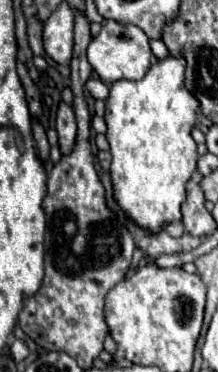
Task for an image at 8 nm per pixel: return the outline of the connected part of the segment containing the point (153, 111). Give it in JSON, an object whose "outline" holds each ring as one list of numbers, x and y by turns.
{"outline":[[168,55,166,59,158,59,152,61,148,73,140,79,140,81,116,81,110,85,110,97,106,101,106,139,110,143,110,153,112,153,112,165,110,165,110,177,112,177,112,185,114,185,114,195,116,201,120,203,120,207,126,211,126,215,130,219,134,219,140,227,148,229,148,231,158,231,162,225,166,225,168,221,180,221,182,213,180,207,186,201,186,183,192,177,194,169,196,169,196,161,198,161,198,151,196,151,196,141,192,139,192,129,198,125,198,111,200,111,200,103,196,101,196,97,192,97,192,93,188,93,188,89,184,89,184,59,182,57,172,57]]}

